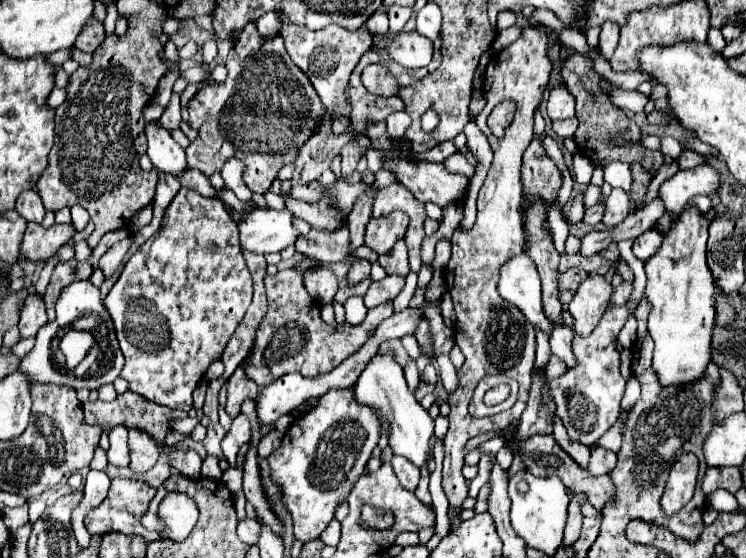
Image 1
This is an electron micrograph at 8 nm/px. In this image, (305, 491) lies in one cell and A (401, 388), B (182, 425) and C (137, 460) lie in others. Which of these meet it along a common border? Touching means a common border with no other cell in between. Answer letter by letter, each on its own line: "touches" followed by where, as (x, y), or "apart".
A: touches (365, 405)
B: apart
C: apart

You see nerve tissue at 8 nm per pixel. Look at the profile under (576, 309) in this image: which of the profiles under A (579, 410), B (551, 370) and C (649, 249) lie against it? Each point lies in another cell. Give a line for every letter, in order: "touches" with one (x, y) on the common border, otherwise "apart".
A: touches (596, 324)
B: apart
C: apart

